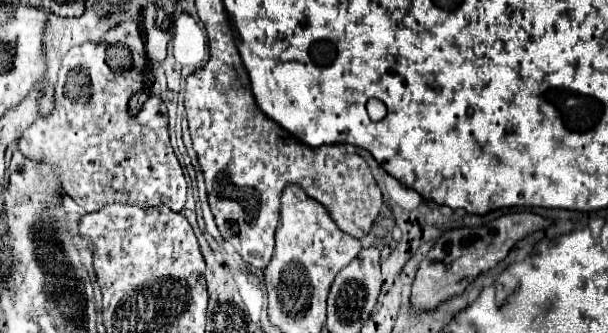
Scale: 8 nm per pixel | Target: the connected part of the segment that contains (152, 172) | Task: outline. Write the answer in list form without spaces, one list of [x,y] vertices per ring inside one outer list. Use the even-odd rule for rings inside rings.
[[[125,19],[121,25],[111,29],[97,45],[85,43],[81,47],[73,47],[61,63],[53,113],[35,121],[21,135],[19,149],[23,155],[57,165],[61,169],[63,191],[87,213],[93,213],[107,203],[125,203],[137,207],[167,205],[171,211],[181,211],[187,201],[187,181],[169,141],[167,105],[151,91],[141,111],[137,115],[129,113],[129,99],[135,93],[145,91],[143,67],[145,47],[139,25],[131,19]]]

